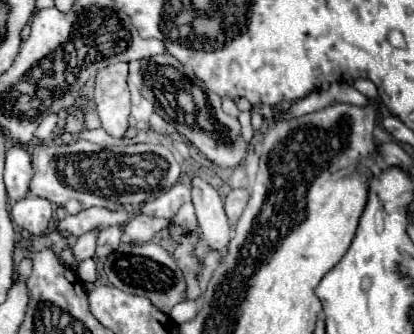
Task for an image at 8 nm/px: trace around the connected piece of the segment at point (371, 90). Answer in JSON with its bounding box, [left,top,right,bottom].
[354,79,378,100]

